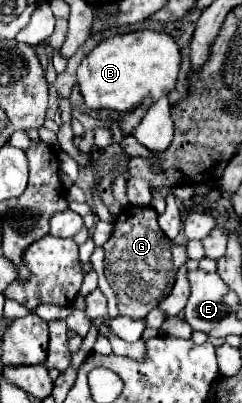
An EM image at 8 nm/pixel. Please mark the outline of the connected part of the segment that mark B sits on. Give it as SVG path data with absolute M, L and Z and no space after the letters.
M138 30L128 34L116 34L108 40L102 40L78 66L78 86L90 108L110 108L116 112L132 112L136 110L144 98L152 98L154 102L162 96L168 96L176 88L176 80L180 74L180 48L172 36L154 32L154 30Z

